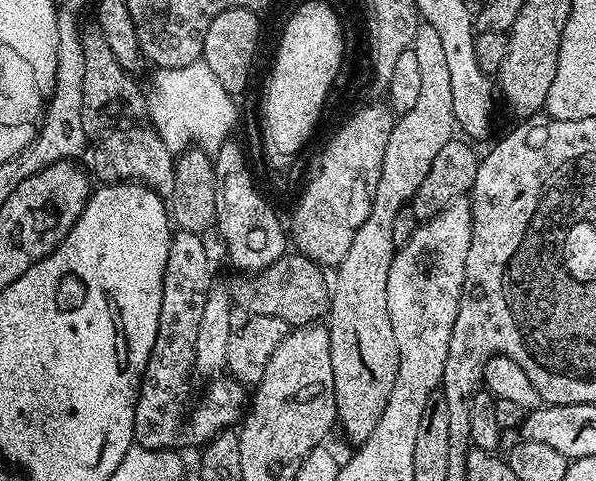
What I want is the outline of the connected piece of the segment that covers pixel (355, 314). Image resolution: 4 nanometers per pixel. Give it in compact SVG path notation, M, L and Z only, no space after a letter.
M420 25L416 29L415 40L410 51L417 53L417 61L421 72L421 93L409 113L398 116L394 120L389 133L389 145L385 145L385 161L381 165L381 177L377 181L377 193L373 197L373 209L369 209L369 217L365 217L365 225L357 229L353 237L353 245L349 245L349 253L339 262L333 275L331 292L331 309L329 312L329 330L331 332L331 360L333 361L333 389L335 390L335 413L338 426L352 439L352 444L364 443L373 433L385 405L389 401L389 393L395 384L399 368L399 350L397 337L393 337L393 321L389 321L389 301L387 300L387 282L389 269L395 256L397 245L393 241L393 221L402 207L408 206L410 199L417 193L421 181L425 181L425 173L429 173L429 165L433 165L433 157L441 153L441 148L456 134L457 124L453 111L453 80L449 77L449 64L441 46L441 37L437 29Z

